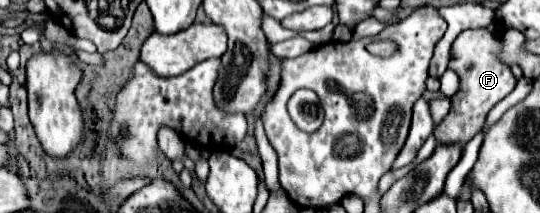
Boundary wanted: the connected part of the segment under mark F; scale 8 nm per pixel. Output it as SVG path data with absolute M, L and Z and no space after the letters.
M486 28L464 30L454 40L450 68L458 74L460 88L450 98L450 102L452 102L450 112L434 130L438 144L462 144L464 146L470 138L474 138L482 130L486 116L494 108L494 104L500 102L504 96L508 96L514 90L518 80L510 72L510 66L506 66L500 60L500 50L502 50L500 38L494 36Z

